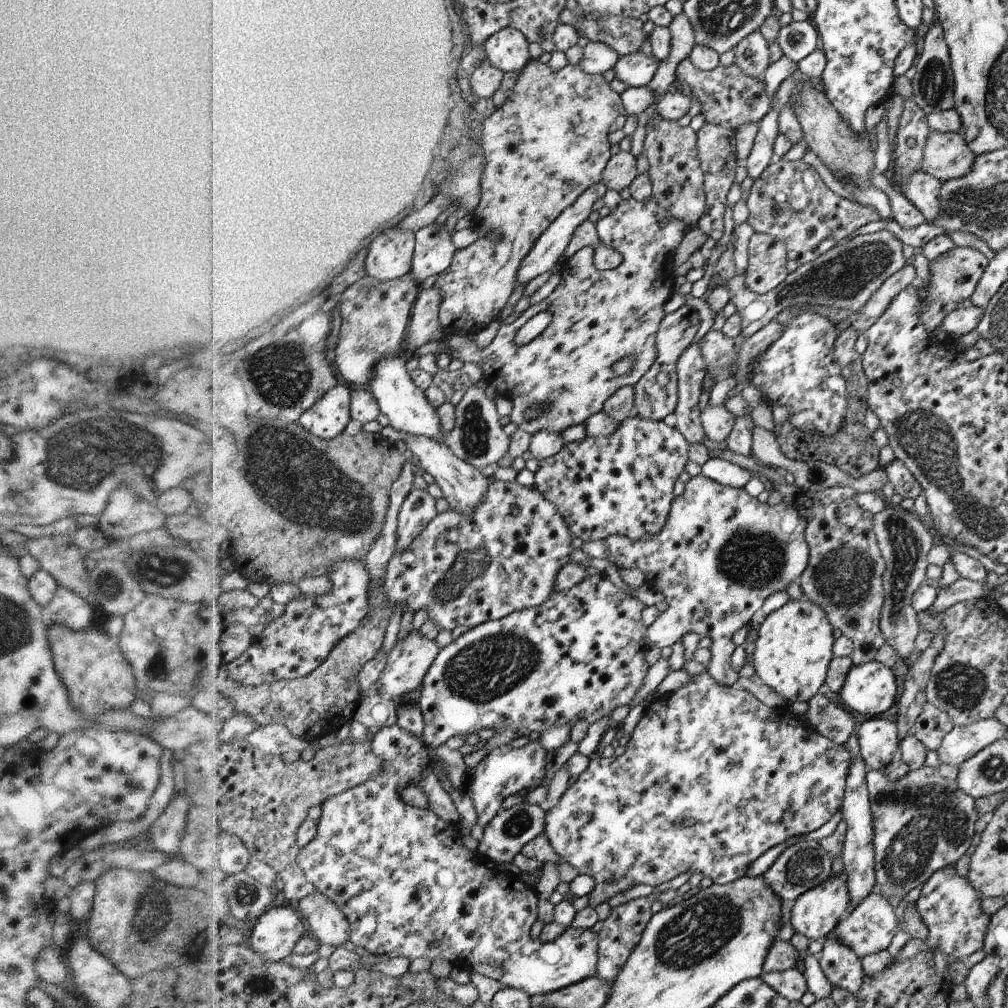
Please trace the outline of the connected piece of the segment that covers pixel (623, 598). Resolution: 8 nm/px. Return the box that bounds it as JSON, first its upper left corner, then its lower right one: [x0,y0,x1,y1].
[419,574,648,748]

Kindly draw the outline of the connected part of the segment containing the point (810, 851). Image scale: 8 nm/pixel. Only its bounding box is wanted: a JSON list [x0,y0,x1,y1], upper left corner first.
[762,839,833,901]

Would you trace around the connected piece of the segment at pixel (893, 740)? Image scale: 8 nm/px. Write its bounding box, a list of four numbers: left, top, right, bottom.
[858,718,900,770]

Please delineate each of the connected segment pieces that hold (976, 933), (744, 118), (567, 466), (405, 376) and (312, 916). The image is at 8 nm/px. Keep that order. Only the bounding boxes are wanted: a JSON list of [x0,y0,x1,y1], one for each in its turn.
[[915,868,991,960],[675,58,772,130],[535,418,688,542],[369,356,446,442],[302,892,352,947]]

